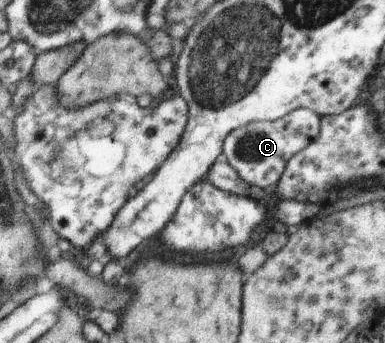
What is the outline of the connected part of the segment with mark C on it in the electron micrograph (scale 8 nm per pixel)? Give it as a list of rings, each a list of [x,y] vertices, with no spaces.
[[[299,108],[278,120],[261,120],[238,127],[224,143],[223,158],[247,183],[270,193],[280,183],[288,161],[320,136],[322,117],[311,108]]]

